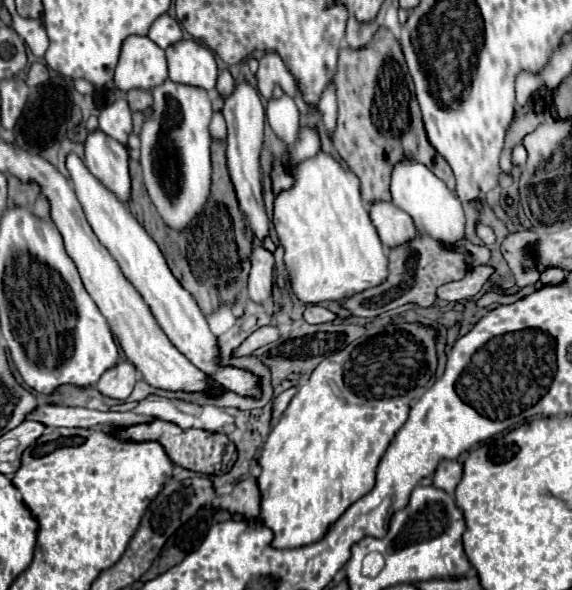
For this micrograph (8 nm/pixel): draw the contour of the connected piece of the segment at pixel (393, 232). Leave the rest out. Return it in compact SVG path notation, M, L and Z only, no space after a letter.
M374 203L370 207L370 219L388 249L392 249L392 245L404 245L404 241L412 241L412 237L418 237L412 217L408 217L408 213L398 209L394 203Z

